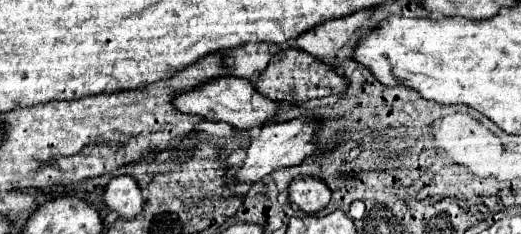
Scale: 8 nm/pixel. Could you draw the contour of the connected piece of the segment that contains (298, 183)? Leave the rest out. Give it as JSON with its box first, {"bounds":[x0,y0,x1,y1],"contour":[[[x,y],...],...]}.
{"bounds":[288,176,330,214],"contour":[[[296,176],[288,186],[290,202],[306,214],[316,214],[330,202],[330,188],[314,176]]]}

